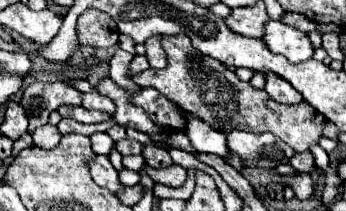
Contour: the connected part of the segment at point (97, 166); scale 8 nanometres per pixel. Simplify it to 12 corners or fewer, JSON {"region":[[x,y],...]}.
{"region":[[108,156],[90,162],[92,180],[118,194],[124,184]]}

